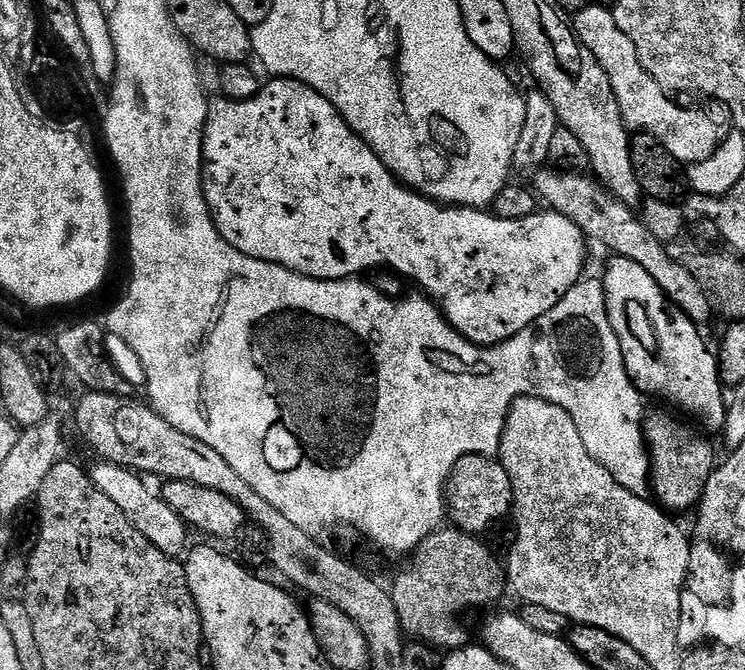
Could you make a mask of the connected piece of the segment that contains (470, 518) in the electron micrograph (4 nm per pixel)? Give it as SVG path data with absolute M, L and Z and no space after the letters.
M463 456L448 475L446 485L446 516L462 532L484 534L491 524L513 511L510 474L499 459L490 456Z

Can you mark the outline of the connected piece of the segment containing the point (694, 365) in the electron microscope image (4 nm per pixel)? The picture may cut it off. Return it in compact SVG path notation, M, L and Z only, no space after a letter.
M613 255L611 259L608 269L602 273L606 310L610 326L614 326L614 334L618 334L618 346L622 346L628 377L641 393L648 395L649 392L660 400L677 404L710 431L719 433L728 417L728 404L725 385L720 383L717 353L708 349L696 321L664 295L646 270L621 256Z

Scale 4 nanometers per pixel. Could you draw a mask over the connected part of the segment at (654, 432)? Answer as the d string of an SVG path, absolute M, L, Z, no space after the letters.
M662 412L649 413L643 425L652 468L650 486L657 503L672 514L695 509L718 463L713 446L688 425Z

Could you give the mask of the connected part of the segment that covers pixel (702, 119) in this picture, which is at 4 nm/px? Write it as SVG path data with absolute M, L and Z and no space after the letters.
M596 2L589 3L588 7L575 13L574 31L577 40L594 54L594 58L598 58L602 70L606 70L620 113L629 129L658 138L658 142L662 142L672 157L684 166L701 164L715 154L722 139L719 126L706 113L679 108L672 101L675 99L642 66L632 39L618 30L611 7L599 8Z

